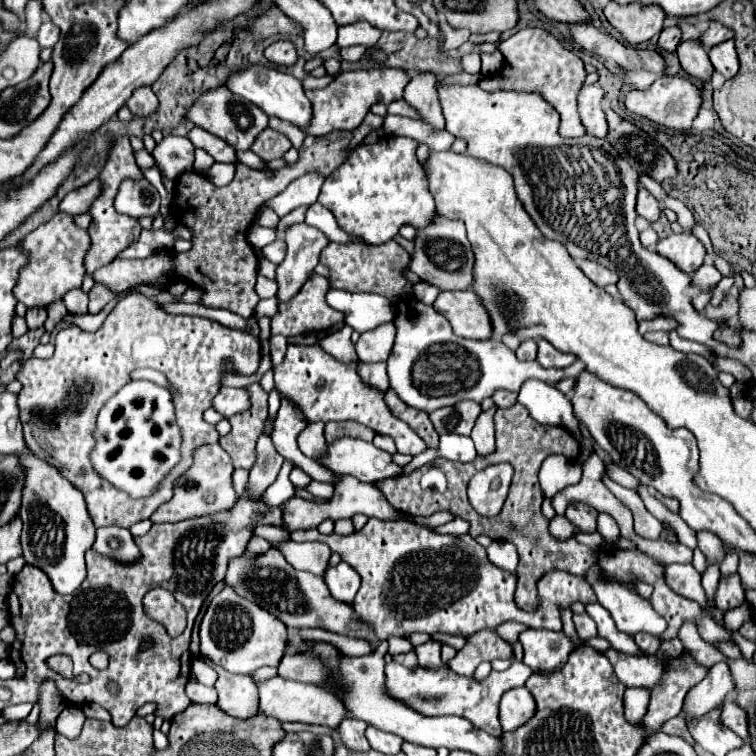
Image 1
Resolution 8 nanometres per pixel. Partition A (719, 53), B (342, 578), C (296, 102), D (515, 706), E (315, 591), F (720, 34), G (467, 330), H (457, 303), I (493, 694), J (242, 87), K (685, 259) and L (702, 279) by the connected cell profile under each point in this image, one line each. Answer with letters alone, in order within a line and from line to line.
A
B
C J
D
E
F
G H
I
K
L

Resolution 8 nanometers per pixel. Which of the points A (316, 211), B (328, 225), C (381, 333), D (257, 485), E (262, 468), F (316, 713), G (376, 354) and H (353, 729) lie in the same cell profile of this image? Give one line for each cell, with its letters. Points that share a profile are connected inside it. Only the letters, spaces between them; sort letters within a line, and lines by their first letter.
A B
C G
D E
F
H

